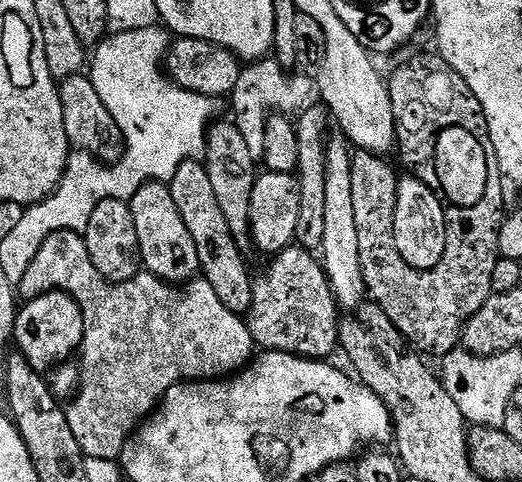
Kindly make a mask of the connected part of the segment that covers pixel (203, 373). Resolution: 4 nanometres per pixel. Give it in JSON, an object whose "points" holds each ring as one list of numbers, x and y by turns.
{"points":[[59,230,46,236,42,248,38,248,38,256,34,256,30,268,26,268,26,276,18,279,21,299,37,298,51,290,65,290,84,313,84,344,78,361,78,389,67,403,66,413,70,429,74,431,85,458,119,459,122,448,137,426,155,411,170,388,179,382,229,377,243,370,254,357,254,343,247,321,218,300,207,278,197,277,183,288,163,282,158,276,147,272,135,274,125,282,109,282,102,272,98,272,98,268,94,268,94,260,90,260,83,233,75,230]]}

